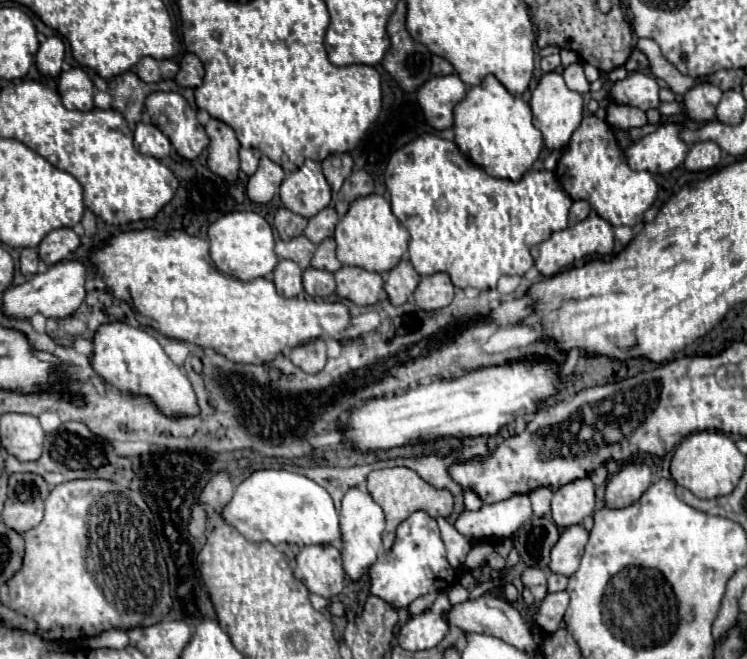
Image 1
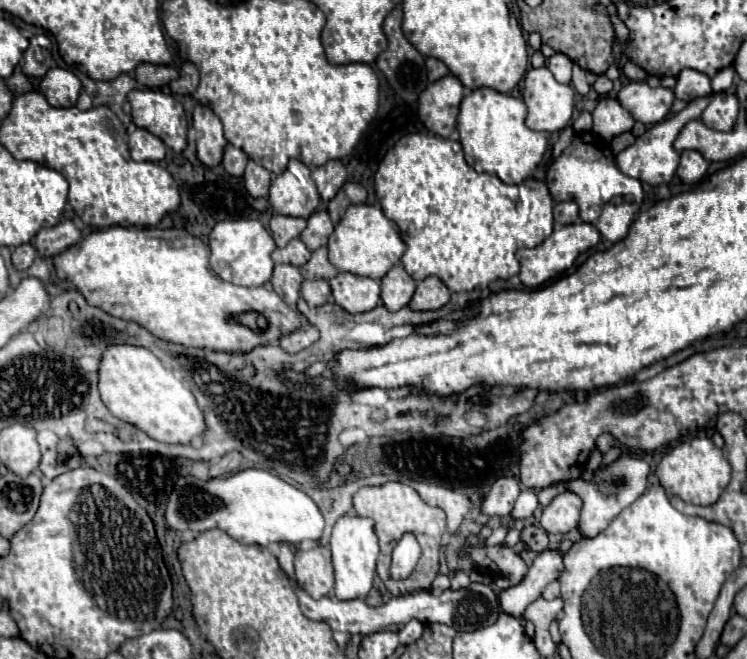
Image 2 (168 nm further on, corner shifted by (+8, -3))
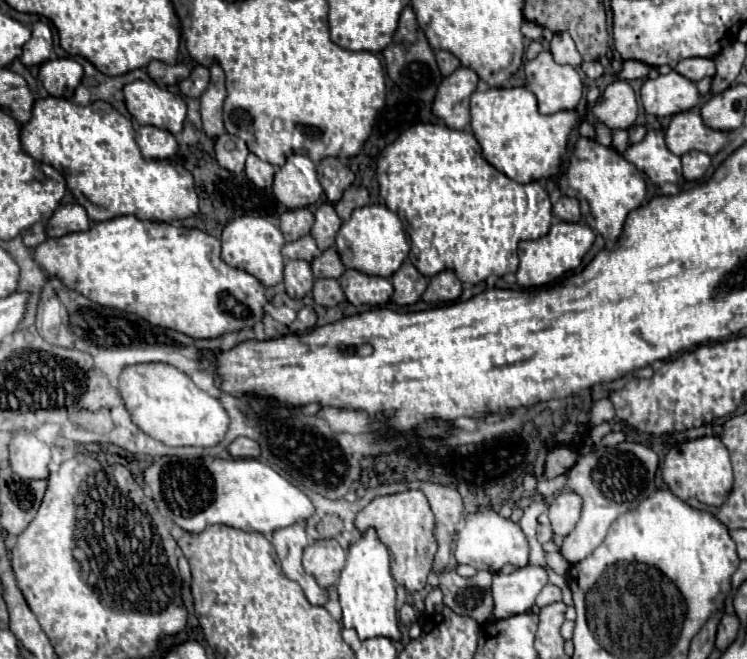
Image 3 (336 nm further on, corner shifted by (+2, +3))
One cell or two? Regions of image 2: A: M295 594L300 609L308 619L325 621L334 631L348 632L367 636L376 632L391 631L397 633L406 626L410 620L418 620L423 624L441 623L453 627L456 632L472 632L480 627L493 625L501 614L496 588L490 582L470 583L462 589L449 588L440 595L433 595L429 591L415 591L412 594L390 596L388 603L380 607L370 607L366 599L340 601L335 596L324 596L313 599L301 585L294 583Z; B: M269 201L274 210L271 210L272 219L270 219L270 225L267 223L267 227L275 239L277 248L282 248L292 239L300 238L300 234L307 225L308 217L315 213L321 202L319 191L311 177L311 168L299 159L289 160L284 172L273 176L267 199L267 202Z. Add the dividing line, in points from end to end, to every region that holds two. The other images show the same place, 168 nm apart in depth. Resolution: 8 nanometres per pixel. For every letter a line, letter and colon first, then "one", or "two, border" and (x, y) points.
A: one
B: two, border (272, 213), (302, 216), (307, 219)

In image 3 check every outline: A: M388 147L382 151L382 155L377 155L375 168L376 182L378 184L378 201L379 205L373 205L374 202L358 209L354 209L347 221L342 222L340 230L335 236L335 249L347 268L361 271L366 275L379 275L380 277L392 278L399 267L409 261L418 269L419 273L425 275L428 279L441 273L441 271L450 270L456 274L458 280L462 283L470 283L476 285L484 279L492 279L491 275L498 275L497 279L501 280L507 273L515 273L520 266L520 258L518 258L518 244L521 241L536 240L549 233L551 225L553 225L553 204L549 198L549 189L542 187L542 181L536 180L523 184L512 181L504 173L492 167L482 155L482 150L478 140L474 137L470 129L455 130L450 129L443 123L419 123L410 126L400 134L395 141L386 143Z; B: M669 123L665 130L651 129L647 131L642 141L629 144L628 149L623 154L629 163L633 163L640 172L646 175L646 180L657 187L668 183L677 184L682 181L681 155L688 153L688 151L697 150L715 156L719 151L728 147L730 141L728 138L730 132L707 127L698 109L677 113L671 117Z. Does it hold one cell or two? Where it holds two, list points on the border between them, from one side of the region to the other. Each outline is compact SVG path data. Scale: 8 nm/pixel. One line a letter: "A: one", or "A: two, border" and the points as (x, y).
A: two, border (380, 201), (392, 210), (404, 225), (410, 246), (406, 258), (408, 260)
B: two, border (665, 130), (665, 144), (675, 154), (680, 156)

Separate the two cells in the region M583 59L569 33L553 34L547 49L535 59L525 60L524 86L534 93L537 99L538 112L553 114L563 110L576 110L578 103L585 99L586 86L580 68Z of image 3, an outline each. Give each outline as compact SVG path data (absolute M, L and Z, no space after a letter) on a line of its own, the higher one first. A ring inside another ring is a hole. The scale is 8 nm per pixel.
M569 33L553 34L553 39L547 44L554 61L559 65L570 65L580 69L583 59Z
M545 49L535 59L525 60L524 86L534 93L537 99L538 112L553 114L563 110L576 110L578 103L585 99L586 86L580 69L570 65L559 65L554 61L550 50Z

